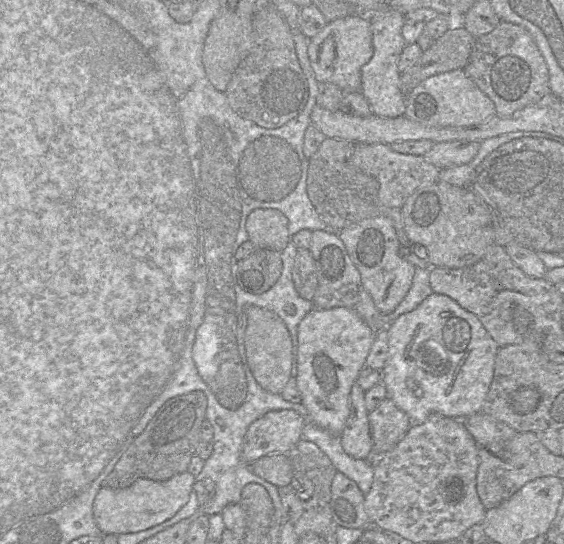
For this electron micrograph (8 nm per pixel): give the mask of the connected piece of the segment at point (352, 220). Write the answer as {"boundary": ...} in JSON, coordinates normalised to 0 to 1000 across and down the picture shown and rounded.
{"boundary":[[[578,254],[548,292],[543,346],[564,397],[576,412],[589,417],[594,428],[654,401],[684,399],[699,415],[711,469],[736,491],[764,493],[754,458],[722,438],[711,384],[679,379],[670,366],[672,335],[621,301],[624,270],[626,263]]]}

